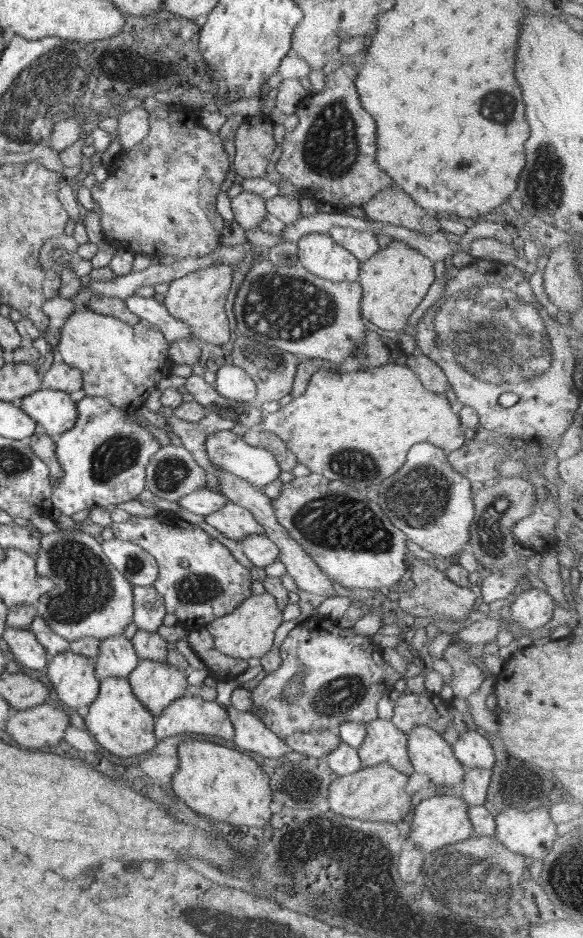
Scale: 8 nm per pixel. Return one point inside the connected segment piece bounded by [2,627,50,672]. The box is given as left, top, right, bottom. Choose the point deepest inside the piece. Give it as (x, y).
(26, 649)

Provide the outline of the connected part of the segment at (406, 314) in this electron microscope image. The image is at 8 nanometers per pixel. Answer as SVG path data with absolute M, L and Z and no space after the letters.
M394 241L361 263L359 284L363 288L360 300L361 315L385 331L399 331L424 300L434 282L434 263L405 241Z

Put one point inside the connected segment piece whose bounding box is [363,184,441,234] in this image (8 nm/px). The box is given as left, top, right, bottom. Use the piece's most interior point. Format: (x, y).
(391, 205)

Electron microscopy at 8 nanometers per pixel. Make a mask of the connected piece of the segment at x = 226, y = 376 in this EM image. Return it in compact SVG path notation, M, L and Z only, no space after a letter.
M224 365L216 373L216 390L228 400L250 401L259 395L258 385L242 367Z

